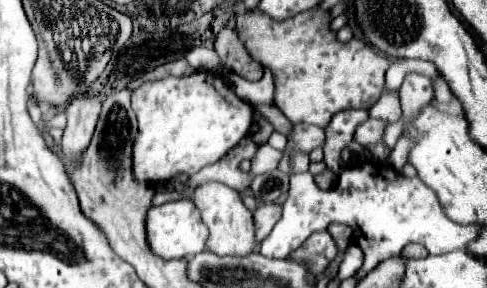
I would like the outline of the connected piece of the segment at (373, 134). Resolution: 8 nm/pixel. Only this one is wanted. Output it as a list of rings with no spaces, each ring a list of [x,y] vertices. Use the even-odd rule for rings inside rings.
[[[367,118],[363,124],[359,124],[359,126],[355,128],[353,140],[355,140],[357,144],[363,144],[363,146],[377,144],[377,142],[381,142],[381,138],[383,138],[385,126],[387,126],[387,122],[385,122],[385,120]]]

